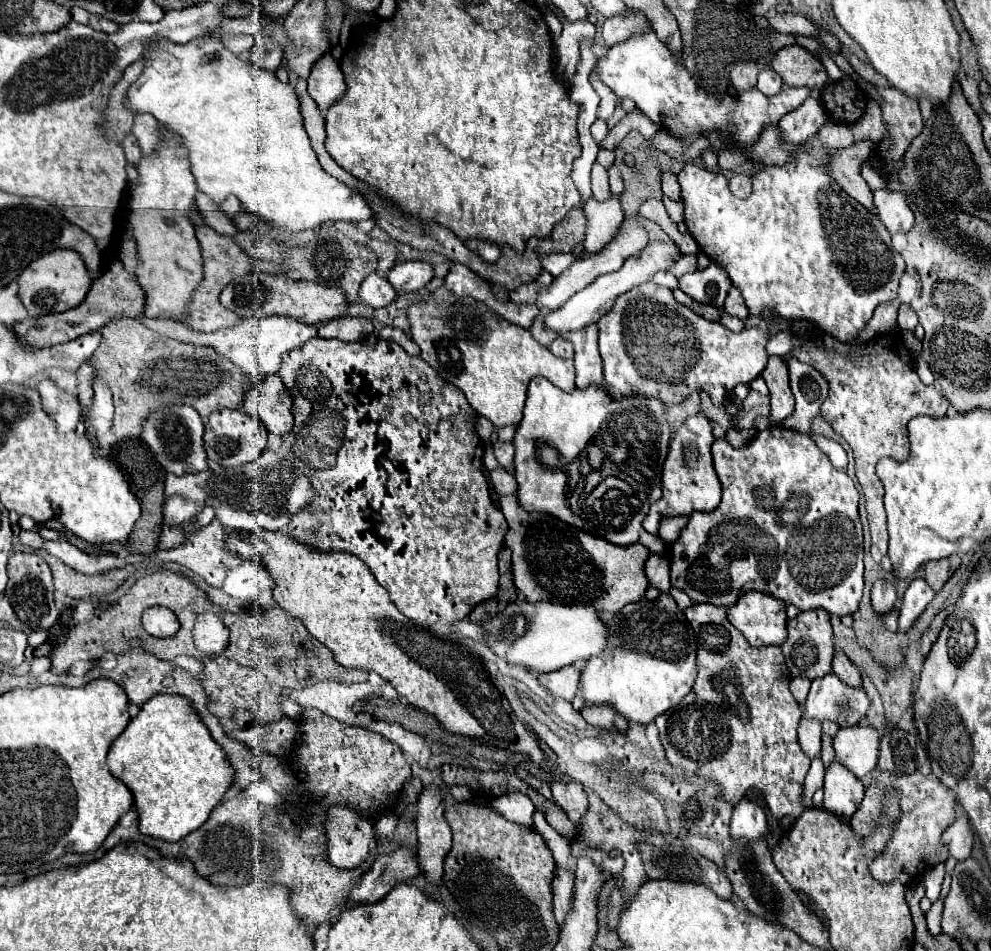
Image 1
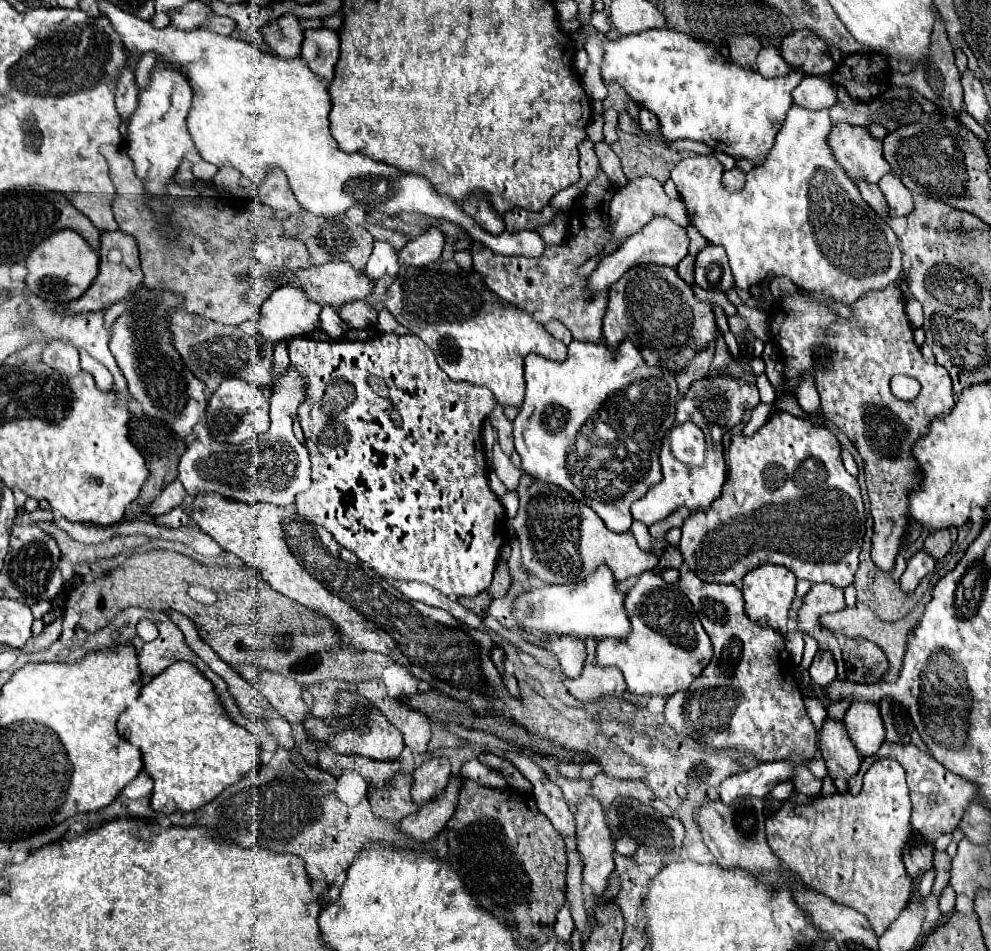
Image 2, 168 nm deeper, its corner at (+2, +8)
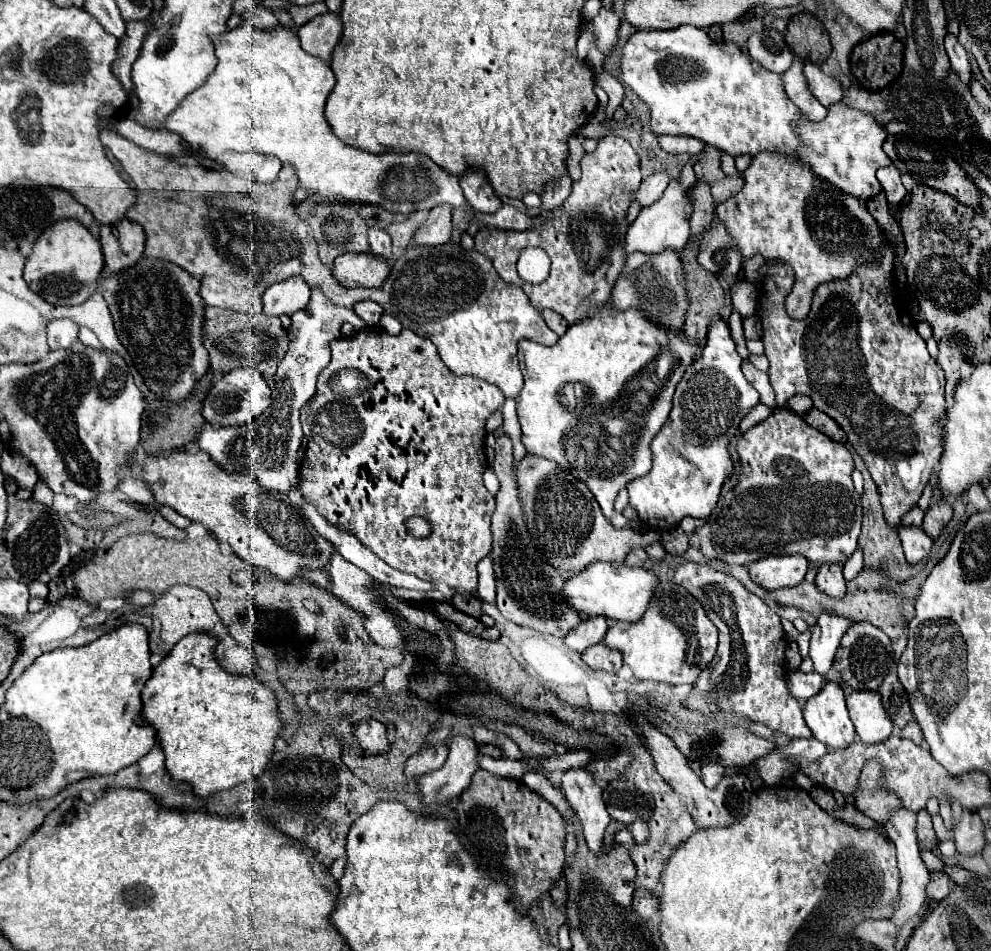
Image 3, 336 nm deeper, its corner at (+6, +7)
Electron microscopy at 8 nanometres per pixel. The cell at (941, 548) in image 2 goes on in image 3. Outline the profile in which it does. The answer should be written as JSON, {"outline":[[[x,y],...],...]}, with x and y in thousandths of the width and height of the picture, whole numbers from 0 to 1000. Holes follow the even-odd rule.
{"outline":[[[950,524],[948,528],[939,530],[939,532],[935,534],[935,538],[933,538],[933,545],[931,545],[931,555],[933,555],[933,559],[935,559],[937,564],[946,566],[948,559],[950,559],[950,555],[960,547],[960,540],[962,540],[962,536],[960,536],[960,532],[958,532],[956,526]]]}

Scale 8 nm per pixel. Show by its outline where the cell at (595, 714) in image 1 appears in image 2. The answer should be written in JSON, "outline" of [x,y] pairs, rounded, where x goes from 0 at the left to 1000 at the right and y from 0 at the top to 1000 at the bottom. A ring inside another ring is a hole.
{"outline":[[[590,699],[582,714],[568,714],[568,720],[586,739],[600,739],[600,737],[604,737],[608,733],[627,733],[631,729],[631,725],[633,725],[631,714],[629,714],[625,703],[621,703],[621,701],[608,703],[608,701],[602,701],[602,699]]]}

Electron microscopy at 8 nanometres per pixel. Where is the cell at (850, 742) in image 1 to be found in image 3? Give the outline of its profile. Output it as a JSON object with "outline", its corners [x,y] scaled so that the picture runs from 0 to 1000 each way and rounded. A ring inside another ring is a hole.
{"outline":[[[863,726],[855,732],[855,744],[871,782],[885,782],[899,774],[901,759],[891,744],[887,728]]]}

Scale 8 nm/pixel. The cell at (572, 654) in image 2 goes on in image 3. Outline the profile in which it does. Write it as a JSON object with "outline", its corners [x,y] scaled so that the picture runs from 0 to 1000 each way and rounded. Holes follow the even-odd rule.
{"outline":[[[610,648],[590,650],[582,660],[578,660],[570,669],[570,677],[588,688],[594,679],[606,675],[606,669],[610,669],[613,660],[615,660],[615,652],[610,652]]]}

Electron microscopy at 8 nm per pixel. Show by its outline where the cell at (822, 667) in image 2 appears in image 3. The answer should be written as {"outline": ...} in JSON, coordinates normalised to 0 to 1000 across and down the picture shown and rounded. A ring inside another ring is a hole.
{"outline":[[[828,644],[824,656],[818,660],[818,681],[816,690],[822,698],[822,707],[835,711],[841,700],[841,690],[847,681],[849,669],[861,656],[861,652],[847,648],[843,644]]]}

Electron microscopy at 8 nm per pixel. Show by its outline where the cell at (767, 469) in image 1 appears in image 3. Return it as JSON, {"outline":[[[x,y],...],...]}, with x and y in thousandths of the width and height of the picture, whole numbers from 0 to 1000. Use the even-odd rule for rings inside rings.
{"outline":[[[782,429],[774,442],[762,446],[760,450],[756,450],[746,463],[744,463],[744,477],[748,482],[748,503],[744,507],[744,511],[740,515],[736,515],[732,522],[726,524],[721,536],[717,538],[717,543],[713,545],[713,551],[703,555],[701,562],[703,566],[703,574],[705,578],[713,585],[713,587],[726,587],[732,589],[736,595],[750,595],[756,591],[766,589],[768,585],[786,585],[786,583],[810,583],[820,595],[828,595],[828,593],[843,593],[849,591],[853,593],[855,587],[861,583],[861,578],[865,576],[865,566],[869,562],[869,524],[861,513],[861,505],[859,505],[859,496],[863,494],[863,486],[859,475],[853,471],[853,467],[839,463],[837,458],[832,458],[830,454],[818,450],[816,446],[812,446],[812,442],[800,433],[796,433],[794,429]]]}

